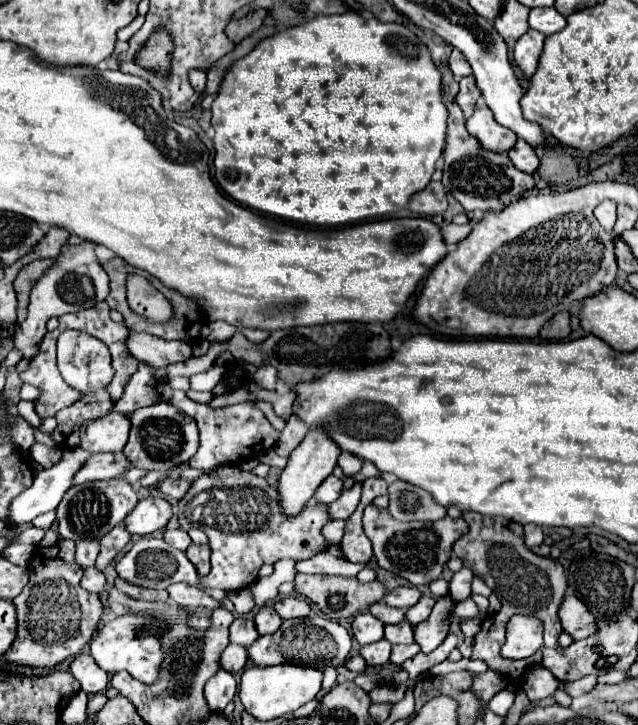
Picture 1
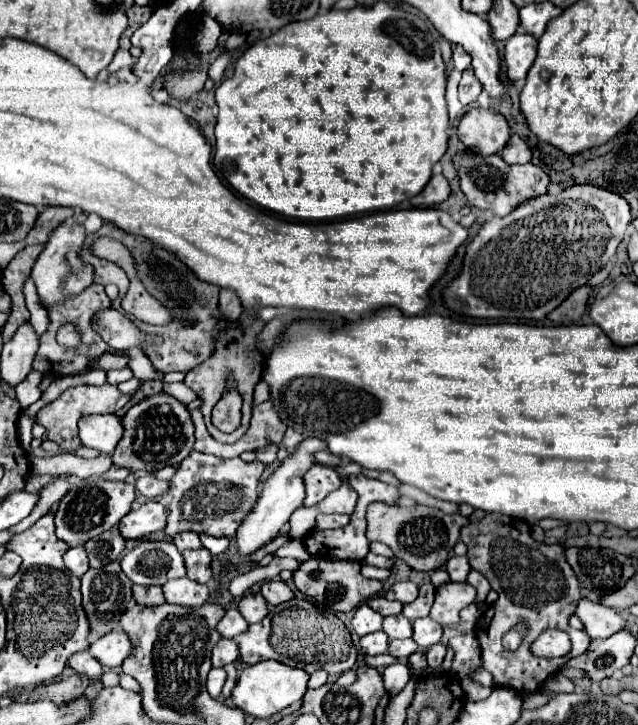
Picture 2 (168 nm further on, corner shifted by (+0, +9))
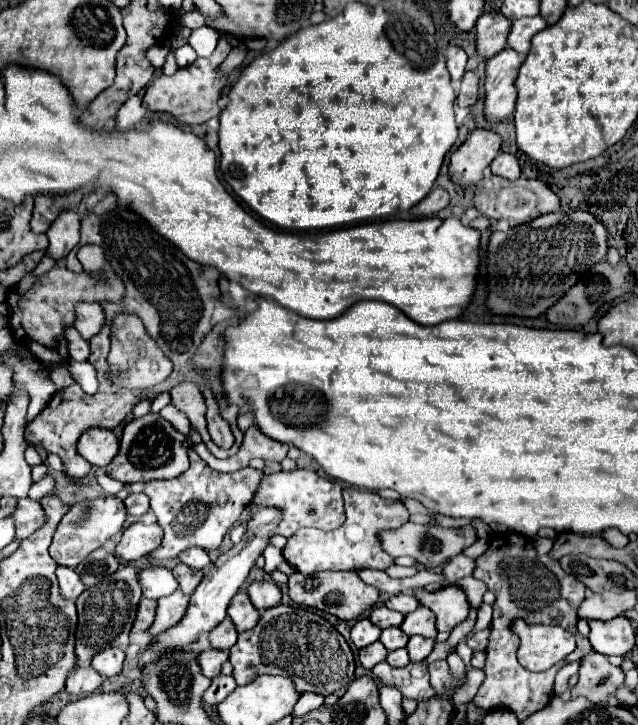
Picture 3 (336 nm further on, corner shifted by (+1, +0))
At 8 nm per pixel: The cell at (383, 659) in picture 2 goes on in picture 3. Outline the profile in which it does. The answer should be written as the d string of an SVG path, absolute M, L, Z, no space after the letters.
M379 662L371 672L381 686L395 686L403 694L403 698L413 698L421 702L433 696L427 662L411 662L405 668L393 668L387 662Z

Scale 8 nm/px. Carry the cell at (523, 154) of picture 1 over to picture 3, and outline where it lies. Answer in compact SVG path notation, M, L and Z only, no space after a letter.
M501 152L493 162L491 162L491 174L495 176L501 176L501 178L507 178L507 180L517 180L521 176L521 168L519 168L519 162L513 154L505 154Z

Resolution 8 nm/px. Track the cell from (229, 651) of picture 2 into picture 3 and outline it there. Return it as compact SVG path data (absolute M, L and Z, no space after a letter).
M209 648L209 650L205 650L205 652L201 652L201 654L197 656L197 662L199 662L199 666L201 666L201 672L203 672L207 678L215 678L215 676L221 672L221 666L223 666L223 662L225 662L227 658L229 658L227 652Z

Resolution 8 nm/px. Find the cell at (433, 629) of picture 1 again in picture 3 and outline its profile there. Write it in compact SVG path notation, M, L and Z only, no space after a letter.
M411 636L409 642L407 642L407 650L409 650L411 662L421 662L421 660L425 660L425 658L431 654L433 644L435 644L435 642L429 640L429 638L423 638L423 636Z

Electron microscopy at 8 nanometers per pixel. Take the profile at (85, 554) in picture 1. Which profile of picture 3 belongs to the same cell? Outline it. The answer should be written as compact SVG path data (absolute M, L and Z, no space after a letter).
M57 568L57 580L59 580L59 592L65 600L77 600L85 586L81 584L81 578L73 568Z

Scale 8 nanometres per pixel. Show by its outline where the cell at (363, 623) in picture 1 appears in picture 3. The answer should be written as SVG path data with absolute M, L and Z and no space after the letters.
M361 618L351 628L351 640L357 648L365 648L365 646L373 644L375 640L379 640L379 634L381 634L381 630L369 618Z

